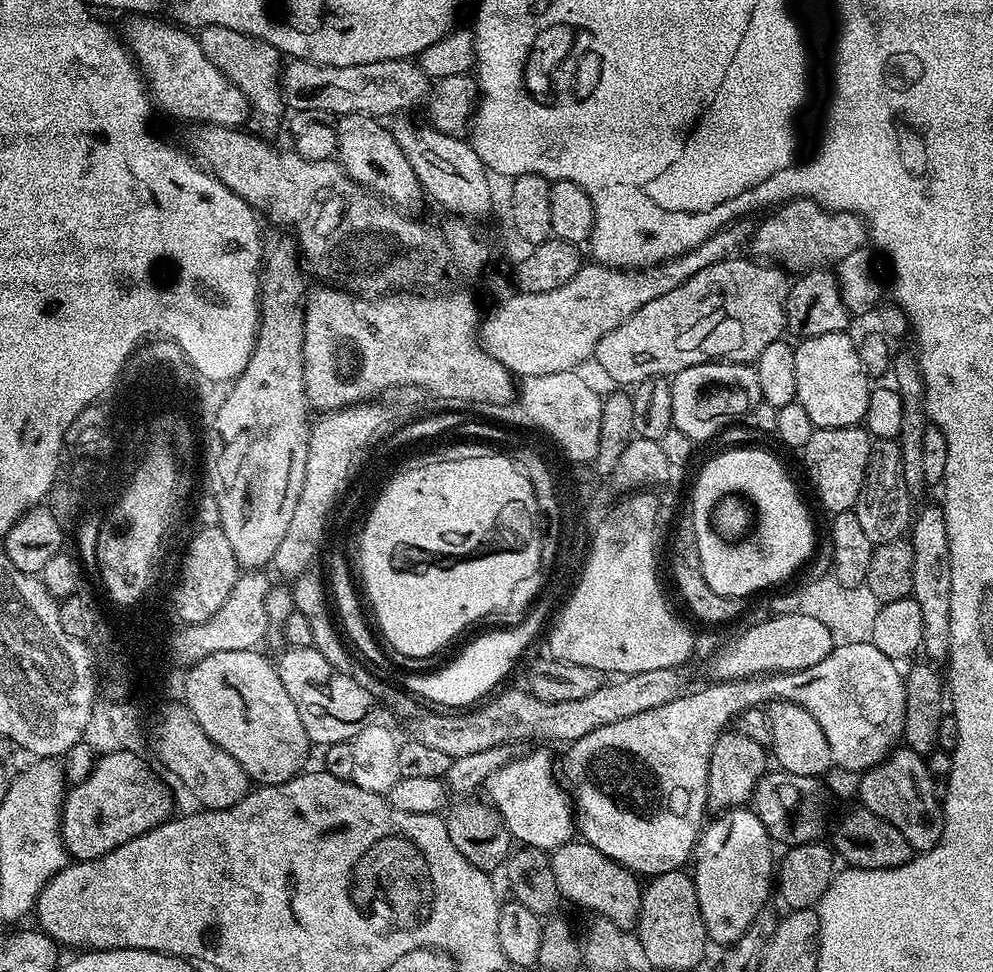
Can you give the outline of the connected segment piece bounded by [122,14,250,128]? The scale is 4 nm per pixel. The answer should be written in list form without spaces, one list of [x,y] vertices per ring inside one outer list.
[[[132,14],[125,20],[128,21],[122,31],[123,39],[159,111],[161,108],[180,120],[192,120],[196,124],[239,128],[249,123],[248,99],[237,84],[231,84],[222,70],[202,54],[200,41],[191,31],[152,14]]]

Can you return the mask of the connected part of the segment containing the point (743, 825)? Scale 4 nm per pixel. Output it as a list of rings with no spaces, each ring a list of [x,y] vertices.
[[[751,807],[729,808],[717,816],[717,820],[709,819],[700,833],[694,853],[694,879],[709,941],[730,946],[746,934],[746,926],[769,903],[768,891],[774,888],[774,842]]]

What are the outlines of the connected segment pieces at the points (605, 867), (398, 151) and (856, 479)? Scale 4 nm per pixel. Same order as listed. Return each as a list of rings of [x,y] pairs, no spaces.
[[[574,838],[570,843],[556,849],[551,853],[550,859],[554,882],[558,882],[558,890],[565,901],[569,900],[580,908],[589,908],[596,916],[605,916],[622,930],[631,929],[637,923],[642,891],[637,873],[606,858],[606,854],[594,850],[594,846],[585,844],[580,838]]]
[[[350,114],[341,116],[335,121],[336,133],[338,134],[338,160],[345,172],[355,184],[367,188],[369,192],[375,192],[377,196],[396,206],[408,206],[411,200],[422,196],[420,182],[414,174],[414,166],[406,158],[402,146],[393,138],[387,127],[383,128],[381,121],[374,116],[363,116],[362,114]]]
[[[863,427],[855,428],[813,428],[810,434],[810,442],[802,449],[804,456],[804,468],[808,471],[808,480],[816,491],[822,507],[828,514],[853,511],[858,502],[858,494],[862,490],[862,482],[866,474],[866,462],[870,462],[870,450],[873,437],[869,436]]]

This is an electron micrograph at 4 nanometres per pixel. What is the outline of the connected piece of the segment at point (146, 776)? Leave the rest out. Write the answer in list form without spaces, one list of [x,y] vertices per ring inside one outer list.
[[[139,752],[103,753],[103,755],[101,755],[95,763],[93,763],[92,770],[88,777],[80,784],[72,784],[71,787],[67,789],[64,797],[64,807],[60,809],[60,836],[64,839],[64,848],[68,851],[68,855],[73,861],[79,862],[81,860],[93,860],[94,858],[98,858],[102,854],[106,854],[110,850],[114,850],[118,846],[122,846],[126,842],[130,842],[134,838],[138,838],[142,834],[146,834],[150,829],[156,828],[160,824],[164,824],[173,815],[172,796],[168,793],[167,786],[164,785],[154,773],[152,773],[151,766],[143,760],[144,758],[145,757]]]

